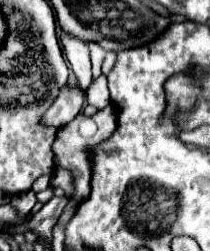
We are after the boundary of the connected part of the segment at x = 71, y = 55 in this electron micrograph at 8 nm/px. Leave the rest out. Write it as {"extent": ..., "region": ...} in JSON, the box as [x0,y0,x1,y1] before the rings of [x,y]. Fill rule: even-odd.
{"extent":[61,32,92,90],"region":[[[61,32],[61,42],[63,42],[63,50],[65,50],[65,58],[71,66],[71,70],[77,74],[79,84],[83,90],[87,90],[91,86],[92,72],[91,60],[89,60],[89,48],[83,42],[77,42],[71,36],[65,36],[65,32]]]}

